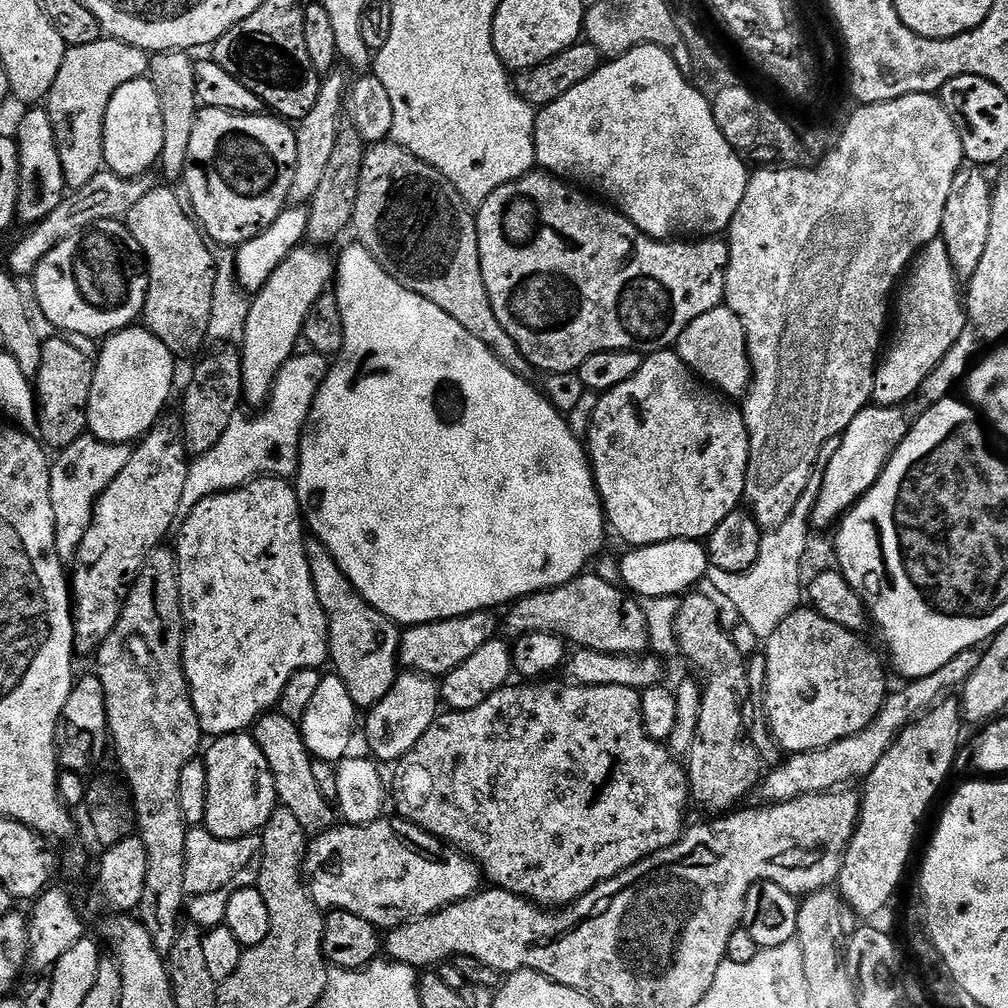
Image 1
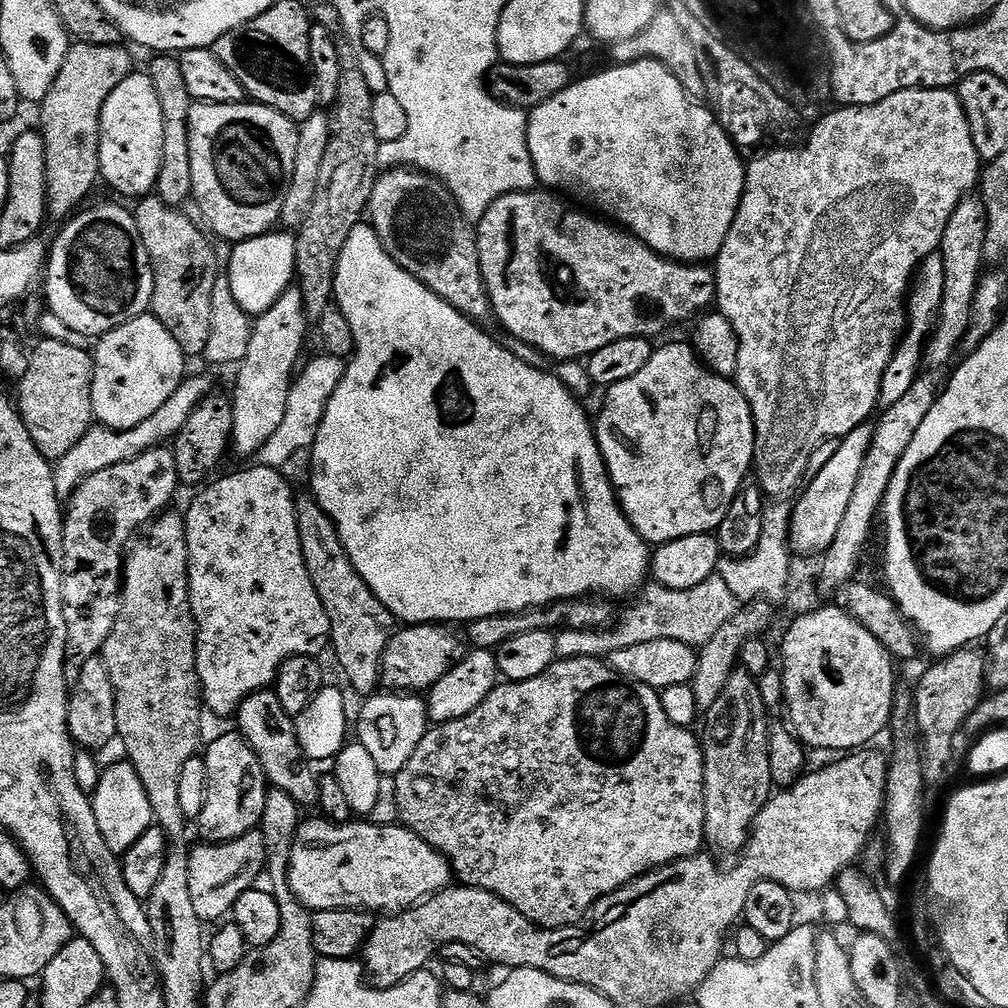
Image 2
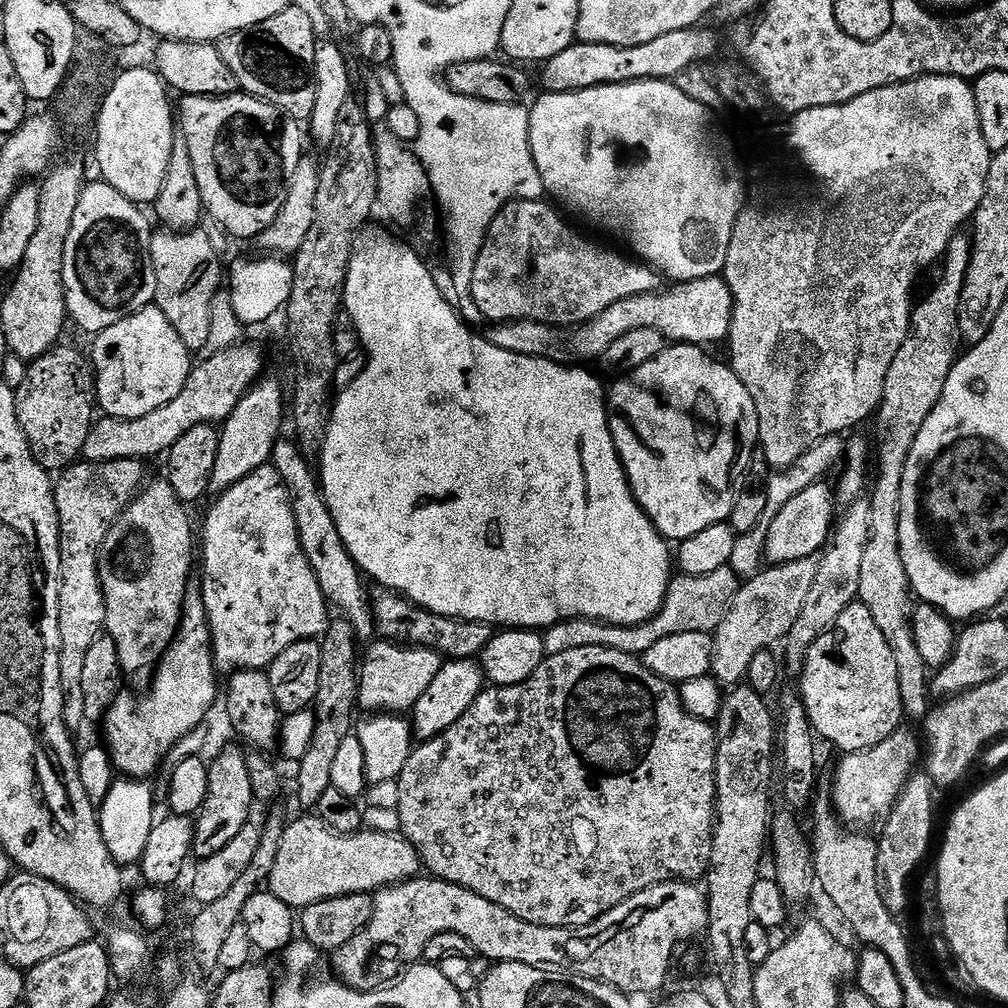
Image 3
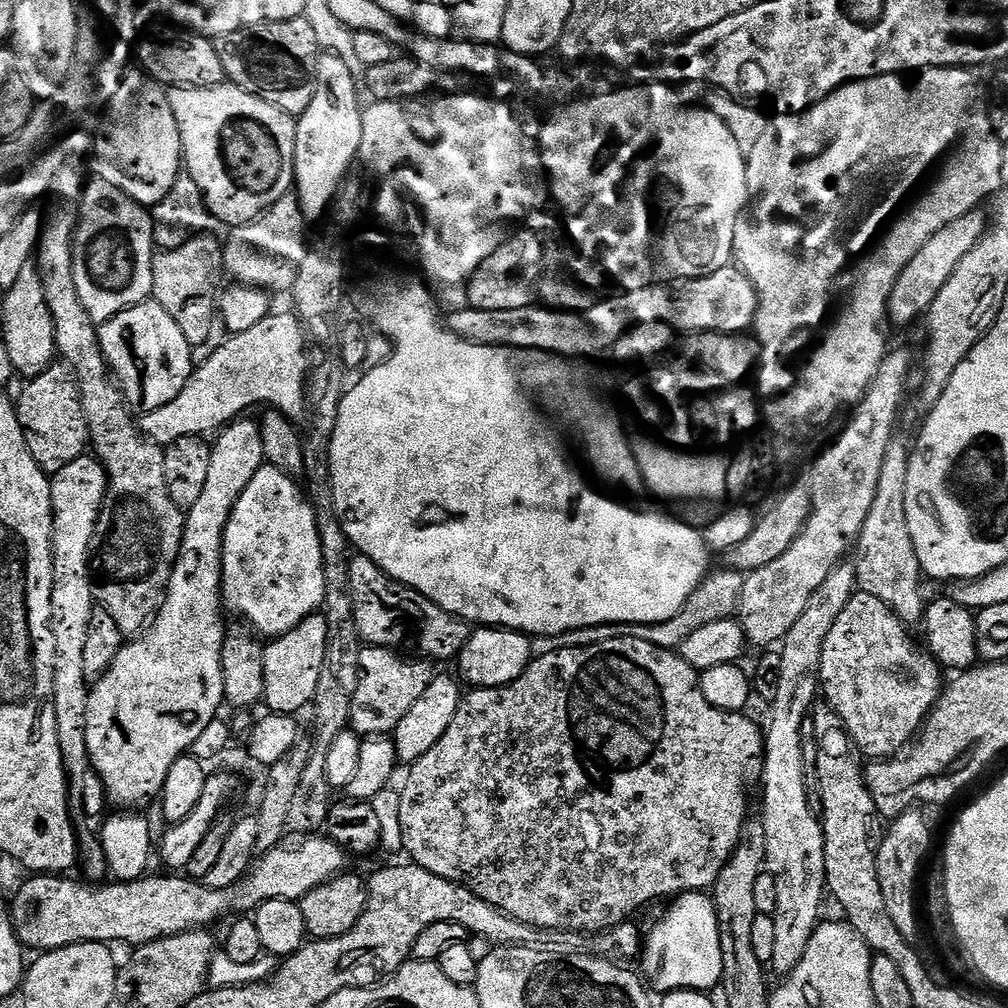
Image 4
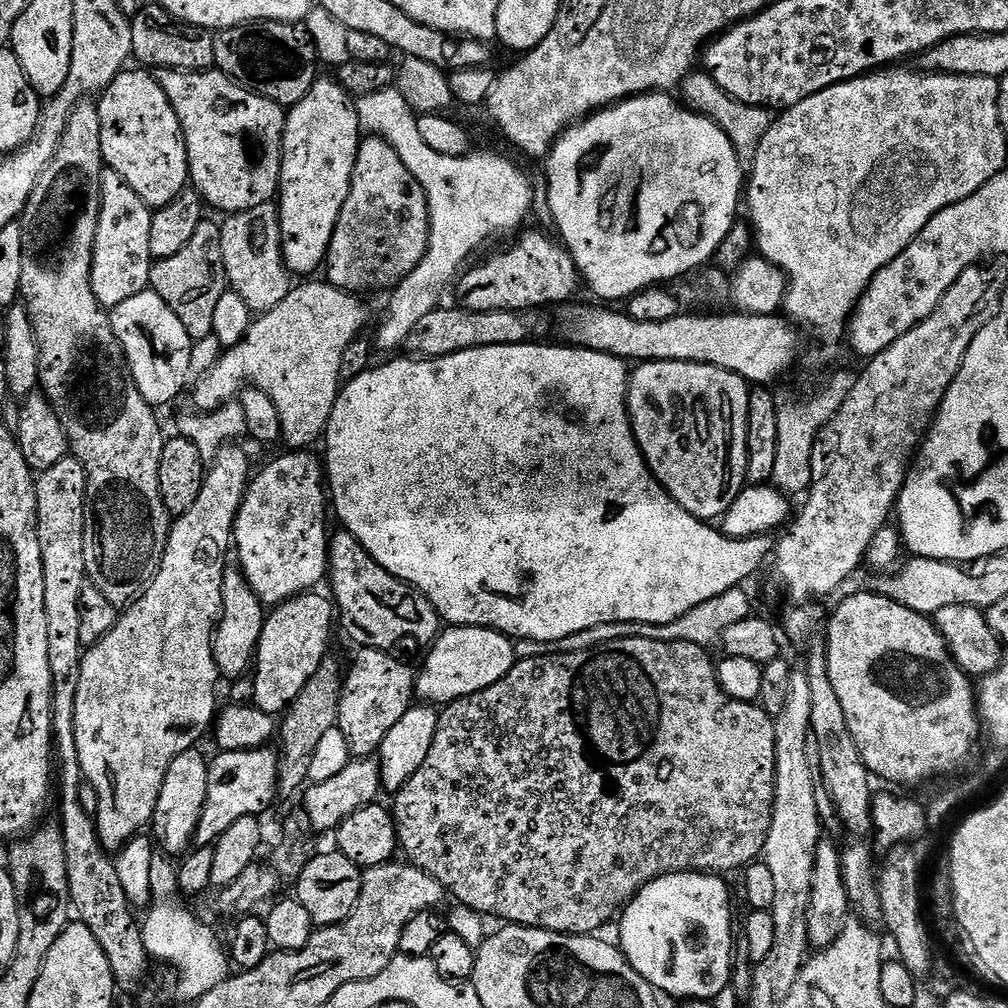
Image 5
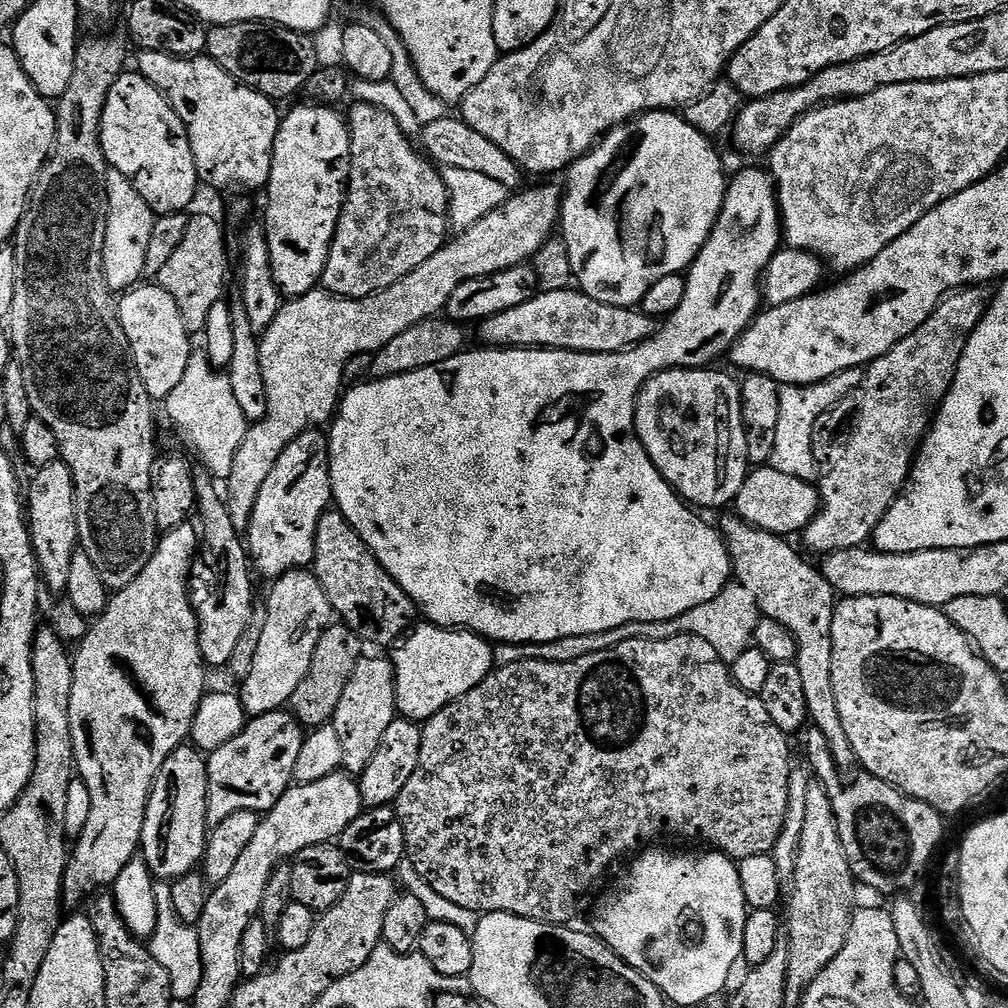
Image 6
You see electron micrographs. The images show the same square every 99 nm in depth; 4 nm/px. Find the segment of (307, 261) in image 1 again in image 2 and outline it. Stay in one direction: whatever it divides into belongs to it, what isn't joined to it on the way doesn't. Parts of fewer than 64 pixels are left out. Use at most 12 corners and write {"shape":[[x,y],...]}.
{"shape":[[287,288],[235,369],[230,444],[255,457],[281,425],[310,332]]}

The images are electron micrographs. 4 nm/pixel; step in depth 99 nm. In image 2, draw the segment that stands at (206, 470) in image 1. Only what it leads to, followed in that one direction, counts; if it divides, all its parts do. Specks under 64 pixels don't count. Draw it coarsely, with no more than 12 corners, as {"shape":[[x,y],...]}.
{"shape":[[325,352],[293,379],[282,423],[258,454],[283,469],[316,441],[347,368]]}

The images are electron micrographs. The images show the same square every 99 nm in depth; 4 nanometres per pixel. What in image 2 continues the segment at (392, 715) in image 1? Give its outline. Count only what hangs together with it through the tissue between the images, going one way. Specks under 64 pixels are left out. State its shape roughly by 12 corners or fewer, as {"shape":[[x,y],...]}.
{"shape":[[384,690],[363,701],[354,736],[385,777],[427,734],[419,695]]}

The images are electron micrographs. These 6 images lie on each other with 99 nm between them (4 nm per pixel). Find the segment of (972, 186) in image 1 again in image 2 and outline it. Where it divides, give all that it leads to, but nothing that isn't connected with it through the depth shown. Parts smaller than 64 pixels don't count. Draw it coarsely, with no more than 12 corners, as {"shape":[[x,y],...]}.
{"shape":[[963,196],[942,230],[942,304],[923,359],[961,345],[986,268],[988,215]]}

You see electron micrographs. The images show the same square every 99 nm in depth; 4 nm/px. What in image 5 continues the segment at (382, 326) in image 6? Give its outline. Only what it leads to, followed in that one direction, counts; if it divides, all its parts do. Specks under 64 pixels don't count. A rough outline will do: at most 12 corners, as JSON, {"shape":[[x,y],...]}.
{"shape":[[300,282],[257,315],[194,390],[245,386],[278,406],[283,443],[328,431],[363,299]]}

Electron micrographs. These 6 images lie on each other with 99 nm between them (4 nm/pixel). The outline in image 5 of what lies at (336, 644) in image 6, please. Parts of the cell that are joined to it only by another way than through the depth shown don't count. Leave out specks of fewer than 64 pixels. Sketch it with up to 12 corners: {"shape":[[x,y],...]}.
{"shape":[[325,657],[281,717],[277,791],[307,783],[337,727],[343,667]]}

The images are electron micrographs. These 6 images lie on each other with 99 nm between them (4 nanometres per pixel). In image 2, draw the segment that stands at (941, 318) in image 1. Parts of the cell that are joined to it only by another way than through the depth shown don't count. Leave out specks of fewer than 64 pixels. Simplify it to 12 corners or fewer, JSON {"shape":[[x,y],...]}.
{"shape":[[926,257],[906,297],[906,335],[882,374],[881,409],[922,372],[942,304],[942,258]]}

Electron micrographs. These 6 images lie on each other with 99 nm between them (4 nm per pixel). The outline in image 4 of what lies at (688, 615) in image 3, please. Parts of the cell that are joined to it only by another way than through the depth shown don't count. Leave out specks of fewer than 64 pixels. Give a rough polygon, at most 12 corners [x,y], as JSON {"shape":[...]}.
{"shape":[[713,571],[661,624],[599,624],[533,636],[533,657],[623,636],[659,648],[737,615],[745,573]]}

